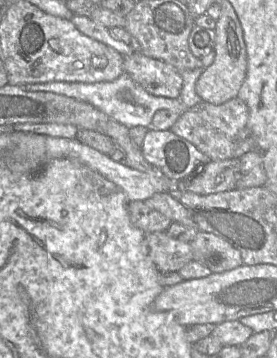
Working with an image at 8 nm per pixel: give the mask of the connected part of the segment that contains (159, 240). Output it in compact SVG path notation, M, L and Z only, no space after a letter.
M165 232L145 234L144 243L158 272L178 271L193 260L191 244L170 237Z

